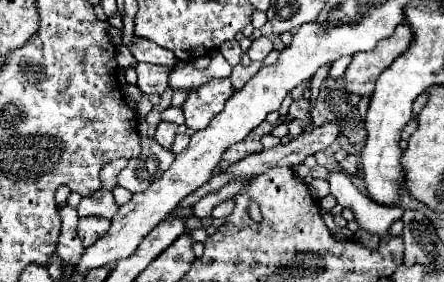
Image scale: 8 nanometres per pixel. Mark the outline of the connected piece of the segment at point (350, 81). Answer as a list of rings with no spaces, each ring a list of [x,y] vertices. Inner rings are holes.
[[[403,23],[395,29],[395,35],[379,41],[373,51],[355,53],[353,63],[345,71],[345,85],[349,93],[359,97],[369,97],[375,89],[375,81],[379,75],[411,45],[411,25]]]

